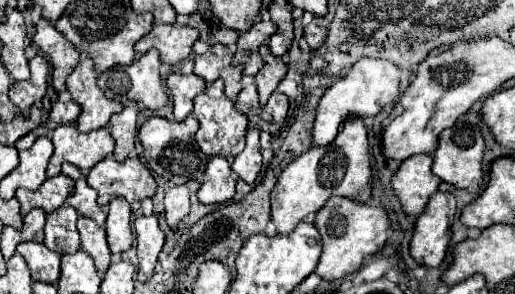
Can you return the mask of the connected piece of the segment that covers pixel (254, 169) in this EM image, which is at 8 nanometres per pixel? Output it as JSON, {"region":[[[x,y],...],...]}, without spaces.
{"region":[[[257,128],[247,130],[247,146],[239,156],[233,158],[231,168],[247,184],[255,182],[257,174],[261,172],[261,150],[259,150],[259,130]]]}

